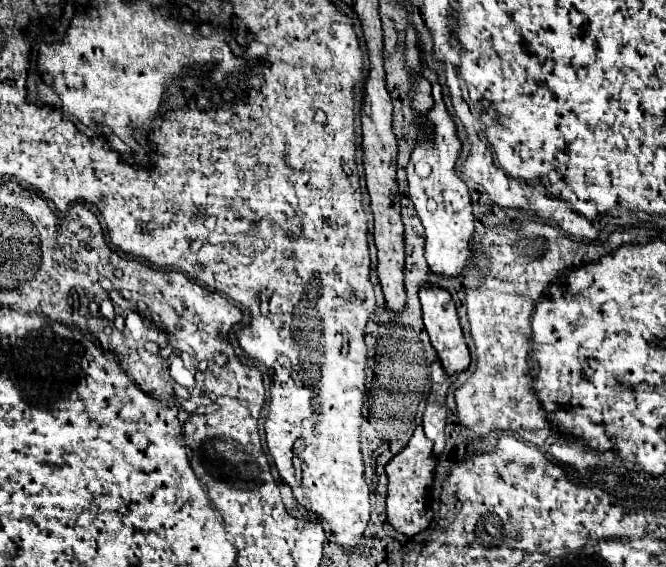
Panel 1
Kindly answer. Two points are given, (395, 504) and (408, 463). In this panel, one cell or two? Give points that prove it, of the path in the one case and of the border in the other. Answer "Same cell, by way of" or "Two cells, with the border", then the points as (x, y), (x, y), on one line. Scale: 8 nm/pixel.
Same cell, by way of (397, 484)

